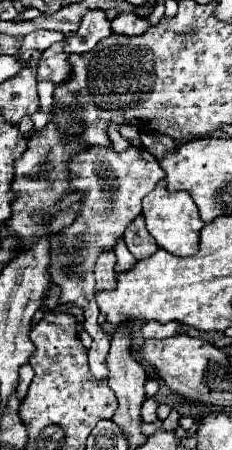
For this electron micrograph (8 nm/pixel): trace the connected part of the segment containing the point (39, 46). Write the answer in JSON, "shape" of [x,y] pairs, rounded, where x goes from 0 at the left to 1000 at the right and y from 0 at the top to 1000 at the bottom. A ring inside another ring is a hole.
{"shape":[[[151,67],[151,71],[134,71],[134,76],[116,76],[108,84],[99,84],[99,102],[91,102],[91,111],[108,116],[108,111],[203,111],[220,98],[237,98],[237,93],[263,93],[263,89],[280,89],[280,80],[263,76],[263,71],[237,71],[237,67]]]}

